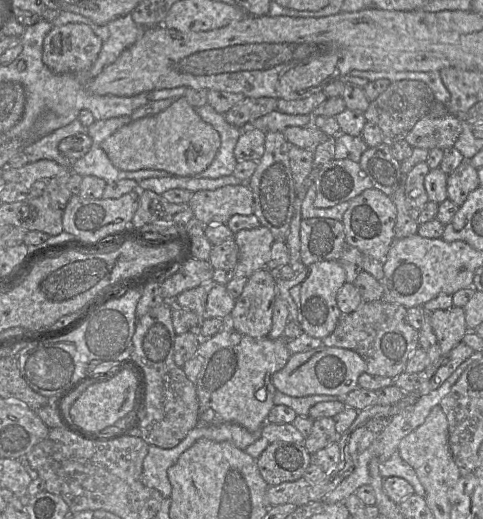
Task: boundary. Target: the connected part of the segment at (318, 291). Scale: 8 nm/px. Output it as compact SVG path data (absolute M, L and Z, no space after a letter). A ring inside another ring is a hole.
M323 261L302 267L291 280L275 277L276 295L285 300L290 319L306 334L323 339L333 332L342 312L337 305L337 295L346 283L346 273L339 261Z

